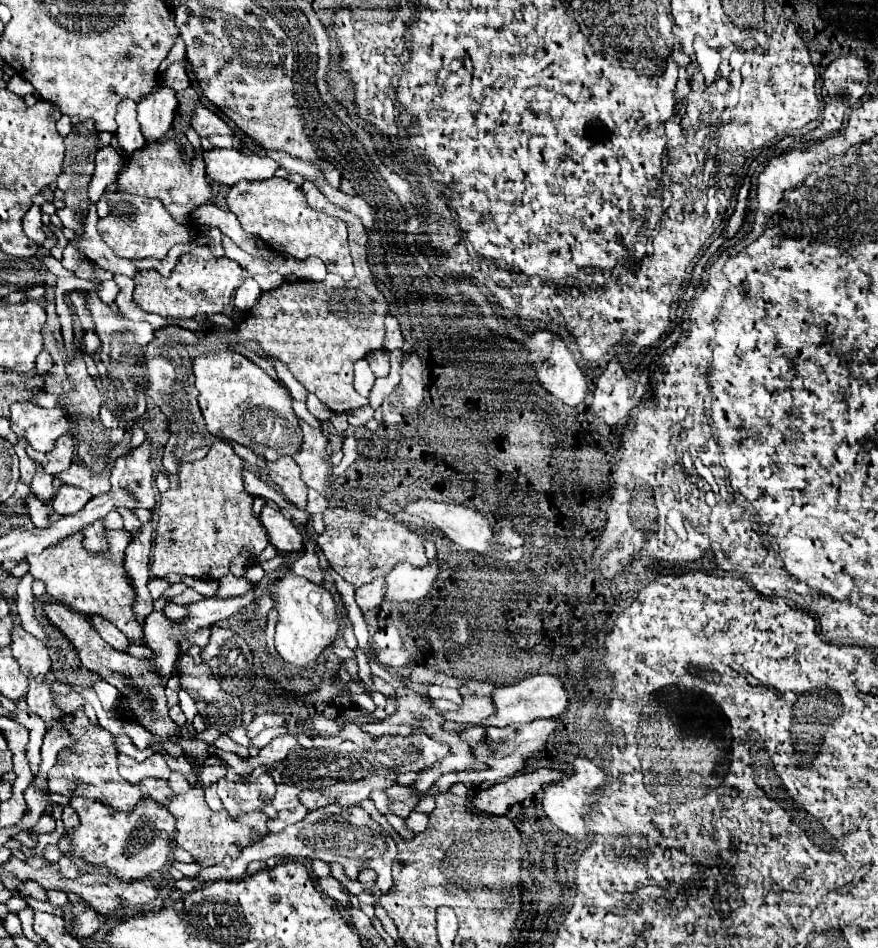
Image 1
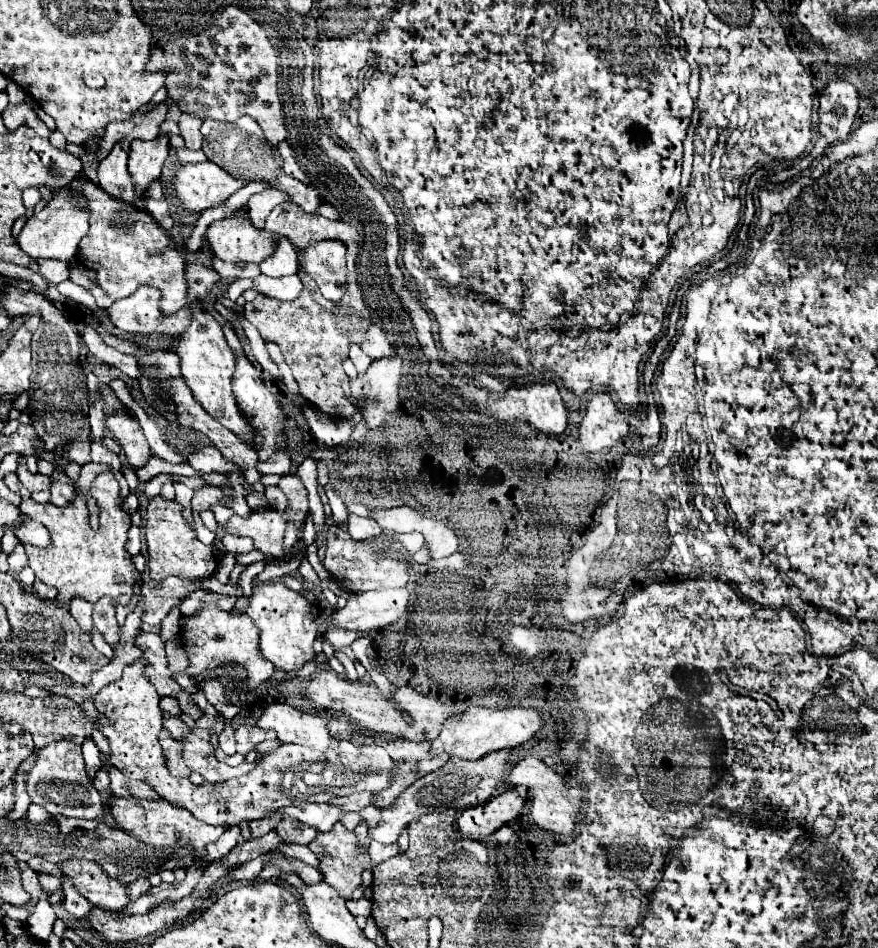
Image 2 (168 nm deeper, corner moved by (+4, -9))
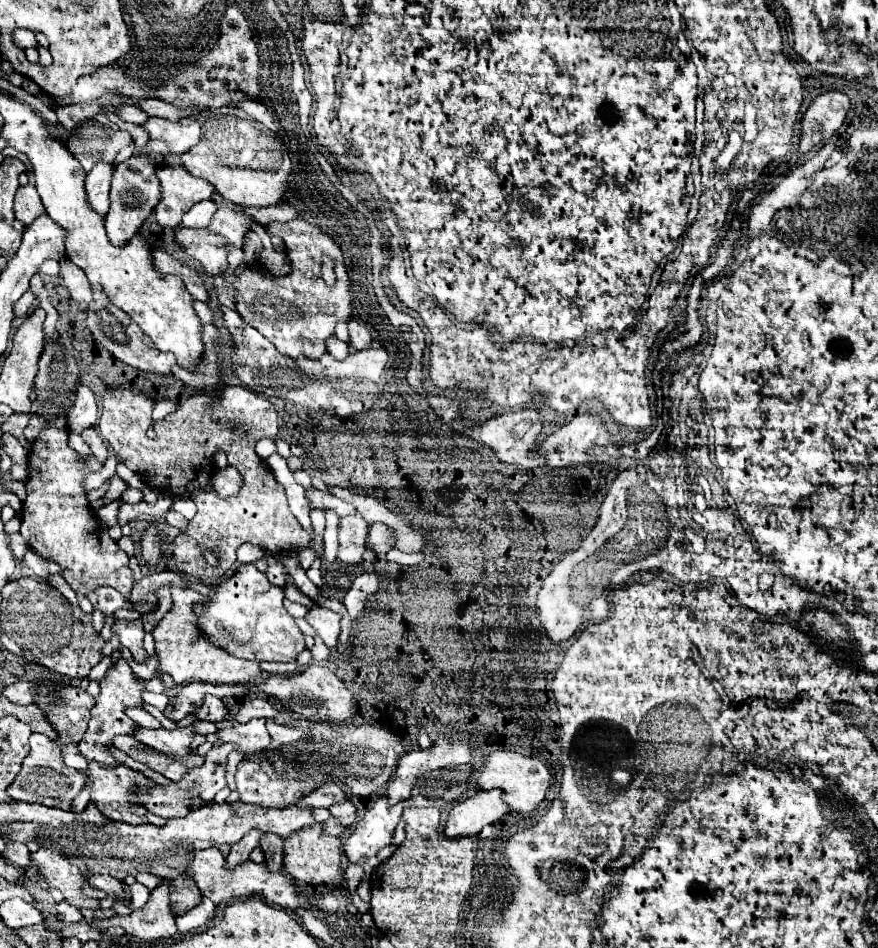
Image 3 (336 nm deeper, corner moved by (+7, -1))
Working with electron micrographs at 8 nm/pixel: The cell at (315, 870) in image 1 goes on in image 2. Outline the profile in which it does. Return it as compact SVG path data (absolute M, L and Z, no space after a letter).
M263 853L257 859L243 863L235 873L233 873L233 881L253 881L256 879L257 873L263 869L265 863L271 863L271 853Z

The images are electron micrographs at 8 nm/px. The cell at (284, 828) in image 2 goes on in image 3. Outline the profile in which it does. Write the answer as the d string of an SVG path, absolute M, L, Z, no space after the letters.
M264 835L260 839L260 849L266 855L266 865L268 865L270 873L274 873L282 867L282 859L284 859L282 845L284 845L284 839L278 835Z

